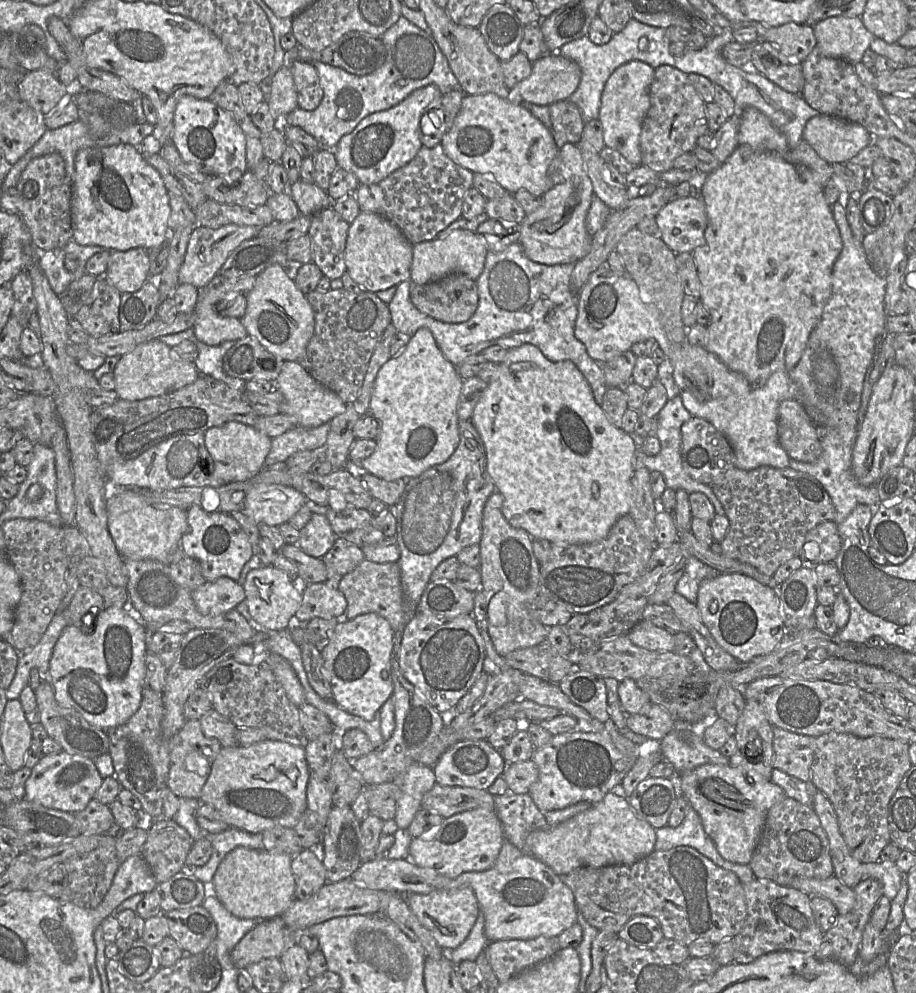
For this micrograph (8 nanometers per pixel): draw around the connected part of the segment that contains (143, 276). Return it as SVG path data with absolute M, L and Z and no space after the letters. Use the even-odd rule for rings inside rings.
M142 247L112 250L106 277L120 291L136 292L151 279L148 250Z

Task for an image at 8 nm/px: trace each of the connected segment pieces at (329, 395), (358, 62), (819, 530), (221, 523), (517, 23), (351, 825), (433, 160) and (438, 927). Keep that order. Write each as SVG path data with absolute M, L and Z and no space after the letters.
M298 361L284 362L274 382L274 388L279 390L284 397L280 413L294 417L298 427L318 427L330 422L346 410L346 403L335 392L316 381Z
M351 31L320 51L312 51L298 44L297 56L297 60L303 62L319 61L357 76L365 76L384 63L386 48L380 37Z
M833 520L821 522L805 536L805 543L816 543L819 553L816 558L808 560L815 565L833 562L842 547L842 539L837 524Z
M199 505L191 506L186 512L189 529L181 540L184 553L199 562L201 574L207 582L221 577L237 581L244 565L253 555L252 544L239 523L228 513L209 513Z
M495 5L485 14L478 29L489 50L500 60L510 60L520 51L524 26L508 5Z
M333 806L323 836L323 864L328 882L351 878L362 863L361 847L361 822L352 807Z
M422 146L416 156L405 166L397 169L376 184L360 184L356 195L360 210L386 217L393 222L413 245L437 238L439 232L462 217L462 204L466 192L473 186L474 173L456 164L444 152L442 146L433 148Z
M471 888L433 891L428 894L404 894L412 912L427 928L442 949L456 949L463 944L480 913L479 903Z

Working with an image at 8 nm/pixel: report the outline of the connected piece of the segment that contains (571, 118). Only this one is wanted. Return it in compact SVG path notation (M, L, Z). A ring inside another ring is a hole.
M570 100L555 102L548 108L552 127L562 141L578 144L585 127L579 108Z

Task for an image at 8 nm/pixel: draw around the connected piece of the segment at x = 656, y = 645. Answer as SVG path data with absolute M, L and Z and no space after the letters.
M644 620L631 629L628 637L634 645L650 651L673 652L675 646L674 635Z

